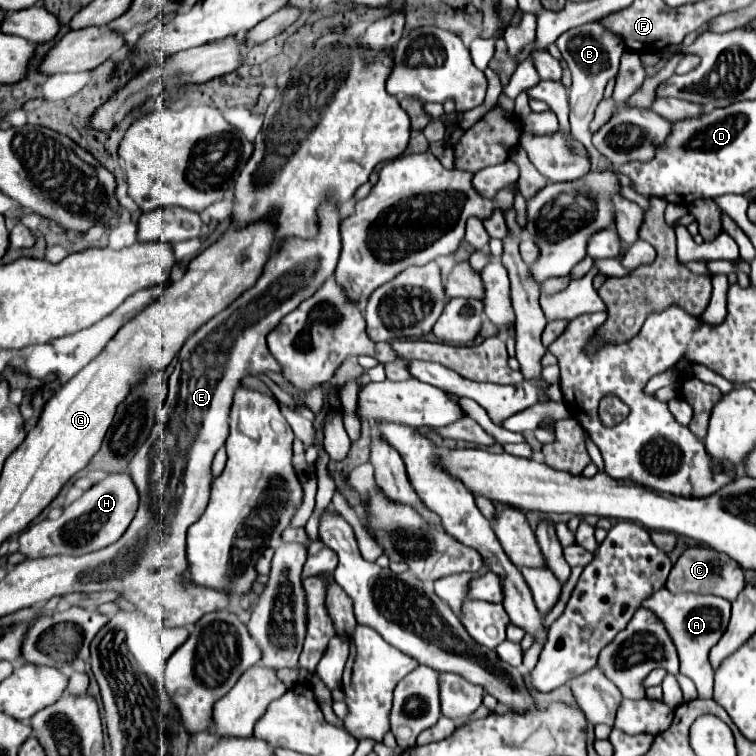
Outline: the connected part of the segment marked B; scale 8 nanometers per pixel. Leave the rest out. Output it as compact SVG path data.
M590 22L584 26L578 26L574 30L564 32L558 40L556 40L558 50L562 52L562 58L566 60L570 72L572 72L572 88L570 88L570 126L572 126L572 136L578 138L584 148L590 152L594 166L600 166L600 154L596 152L596 148L590 142L590 132L588 132L588 124L594 116L594 110L598 106L598 102L602 100L602 92L608 84L610 78L616 76L618 72L618 64L620 64L620 56L626 50L622 38L606 32L600 24Z

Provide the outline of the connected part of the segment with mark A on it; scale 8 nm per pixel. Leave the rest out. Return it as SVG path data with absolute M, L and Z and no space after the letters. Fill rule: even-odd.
M662 588L650 598L646 598L642 606L652 610L662 620L666 632L670 634L678 650L680 674L688 676L696 684L696 688L700 690L700 698L712 698L714 672L708 662L708 652L726 632L726 626L730 620L730 602L718 596L706 596L706 594L694 594L694 592L672 594L668 588Z

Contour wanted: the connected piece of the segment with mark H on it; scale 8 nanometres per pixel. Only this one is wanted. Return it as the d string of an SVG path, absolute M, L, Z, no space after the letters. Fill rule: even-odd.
M128 472L106 474L100 482L96 482L90 490L86 490L76 502L62 510L62 516L56 520L42 520L26 528L18 542L18 552L26 558L46 558L46 556L82 556L86 552L94 552L114 544L130 526L136 510L138 510L138 488L134 486Z

